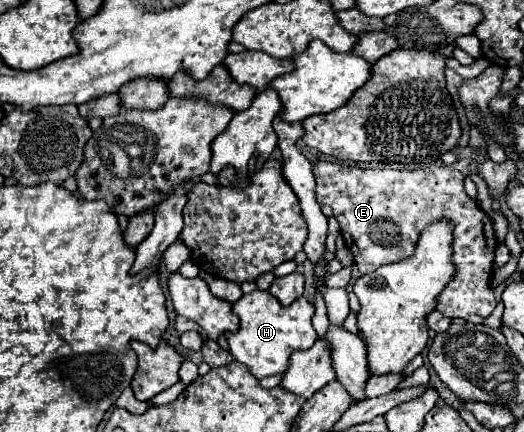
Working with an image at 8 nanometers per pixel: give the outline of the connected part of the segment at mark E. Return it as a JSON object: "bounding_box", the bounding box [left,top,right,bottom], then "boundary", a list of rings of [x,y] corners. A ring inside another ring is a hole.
{"bounding_box":[315,163,497,323],"boundary":[[[315,163],[315,199],[329,205],[339,221],[345,245],[353,253],[361,275],[381,265],[401,261],[413,255],[419,233],[439,217],[453,221],[453,261],[457,273],[439,295],[437,311],[449,319],[461,317],[471,323],[483,323],[495,309],[497,299],[489,279],[493,273],[493,253],[497,247],[493,223],[463,189],[463,173],[453,167],[427,167],[419,171],[397,169],[361,169],[339,163]]]}

